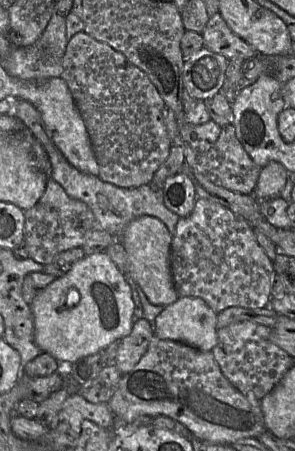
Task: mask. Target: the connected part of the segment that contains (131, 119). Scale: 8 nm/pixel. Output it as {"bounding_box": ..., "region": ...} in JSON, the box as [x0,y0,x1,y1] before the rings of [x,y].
{"bounding_box":[62,32,172,188],"region":[[[85,32],[75,34],[67,43],[62,61],[62,78],[82,116],[98,162],[98,177],[120,188],[148,185],[169,156],[172,141],[164,121],[165,102],[154,84],[138,67],[108,44]]]}

